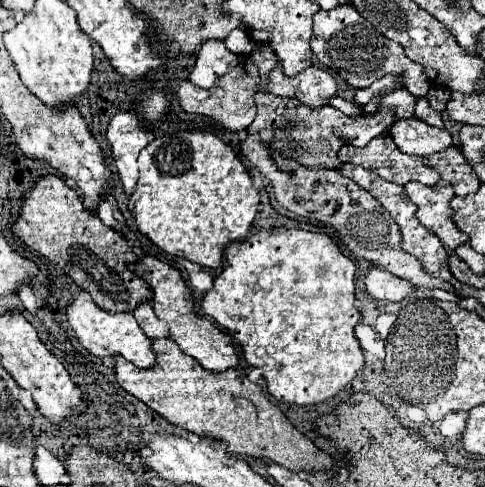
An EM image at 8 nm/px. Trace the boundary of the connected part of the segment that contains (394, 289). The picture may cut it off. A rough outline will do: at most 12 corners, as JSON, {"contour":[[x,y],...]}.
{"contour":[[376,265],[364,283],[374,299],[402,301],[416,289]]}

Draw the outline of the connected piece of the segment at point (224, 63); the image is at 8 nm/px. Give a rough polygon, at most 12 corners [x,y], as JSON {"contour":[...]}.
{"contour":[[224,41],[200,47],[190,81],[212,89],[238,65]]}

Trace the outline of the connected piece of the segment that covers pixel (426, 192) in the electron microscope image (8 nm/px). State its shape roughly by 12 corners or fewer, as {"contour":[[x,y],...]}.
{"contour":[[412,181],[404,189],[418,221],[438,235],[448,255],[468,243],[452,221],[450,185]]}

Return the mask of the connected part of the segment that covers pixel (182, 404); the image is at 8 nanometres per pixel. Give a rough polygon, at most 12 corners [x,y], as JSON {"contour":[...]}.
{"contour":[[172,339],[116,357],[124,391],[176,427],[290,471],[332,469],[238,369]]}

